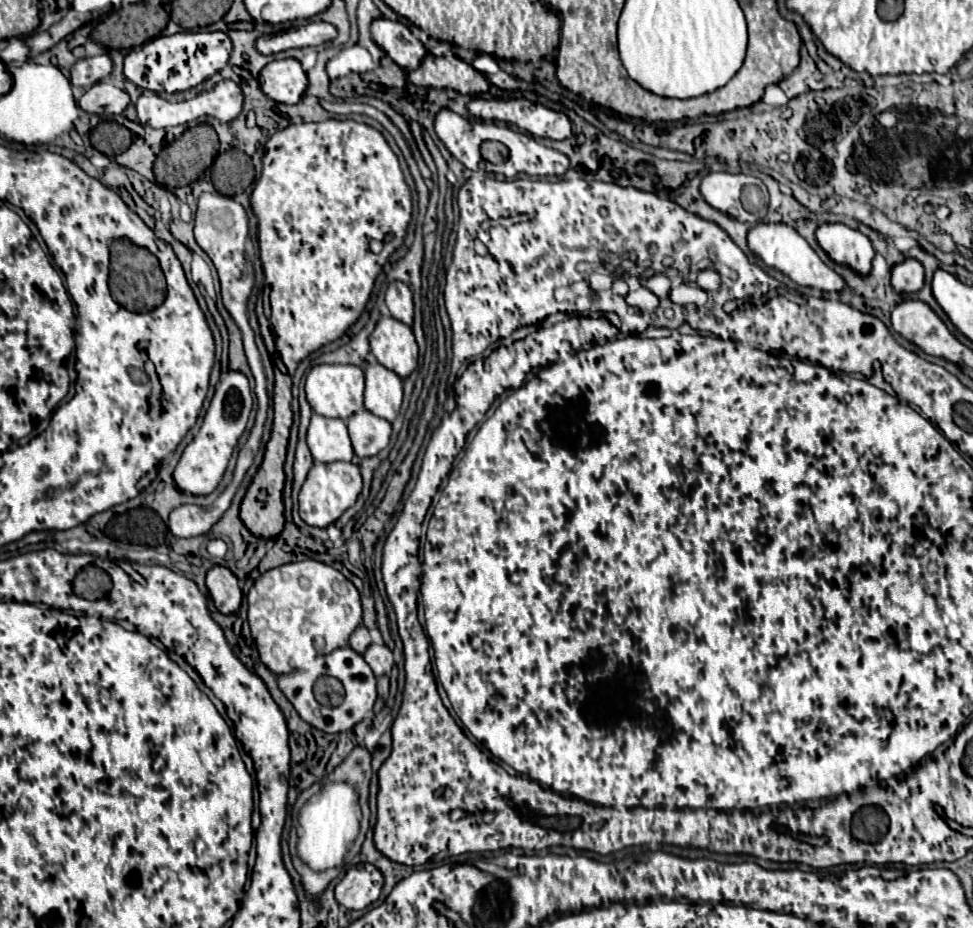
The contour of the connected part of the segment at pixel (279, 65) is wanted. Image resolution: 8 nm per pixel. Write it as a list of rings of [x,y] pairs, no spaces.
[[[281,59],[271,61],[261,69],[259,85],[269,99],[285,105],[295,105],[305,95],[309,81],[297,59]]]

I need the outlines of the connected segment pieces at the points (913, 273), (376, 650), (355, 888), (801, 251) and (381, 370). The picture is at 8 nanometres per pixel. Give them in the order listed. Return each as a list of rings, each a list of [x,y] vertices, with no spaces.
[[[905,259],[891,269],[891,283],[897,293],[915,293],[923,287],[923,265],[917,259]]]
[[[371,643],[369,645],[369,651],[365,651],[363,657],[365,657],[367,665],[373,669],[375,677],[381,677],[381,675],[389,673],[391,667],[393,667],[393,653],[389,651],[387,645]]]
[[[361,863],[351,867],[335,887],[335,899],[347,909],[367,909],[381,895],[383,875],[377,867]]]
[[[757,223],[755,227],[749,229],[747,243],[749,243],[749,249],[763,259],[765,265],[779,269],[789,279],[793,279],[797,285],[813,287],[813,289],[827,291],[827,293],[845,289],[845,279],[839,273],[835,273],[833,269],[829,269],[819,259],[819,255],[809,247],[809,243],[805,239],[801,239],[801,235],[797,235],[797,231],[793,231],[793,227],[785,227],[785,223]]]
[[[379,363],[367,365],[364,375],[364,406],[373,415],[393,421],[397,417],[401,401],[403,401],[401,377],[395,371],[391,371]]]

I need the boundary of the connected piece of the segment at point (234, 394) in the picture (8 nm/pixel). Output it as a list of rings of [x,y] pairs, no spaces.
[[[227,371],[221,377],[221,381],[213,393],[209,411],[203,419],[203,425],[201,425],[197,437],[185,447],[185,451],[177,463],[177,469],[173,473],[177,489],[181,489],[183,493],[191,493],[195,497],[209,495],[217,489],[219,481],[225,475],[233,449],[235,449],[241,433],[245,431],[251,407],[253,407],[253,397],[249,393],[247,377],[241,371]]]

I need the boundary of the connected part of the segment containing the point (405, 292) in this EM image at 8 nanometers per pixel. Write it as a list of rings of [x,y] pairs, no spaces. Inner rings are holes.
[[[391,281],[385,291],[385,303],[391,311],[391,315],[405,325],[413,323],[413,293],[409,285],[401,281]]]

